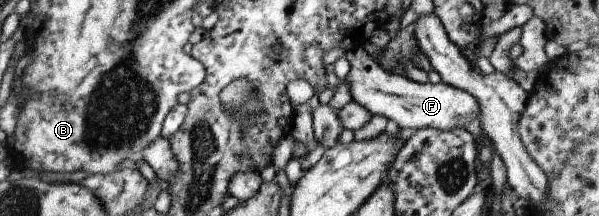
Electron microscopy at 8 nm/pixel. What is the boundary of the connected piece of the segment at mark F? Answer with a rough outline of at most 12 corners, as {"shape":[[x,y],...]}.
{"shape":[[358,48],[351,101],[399,130],[464,128],[477,98],[384,70]]}

